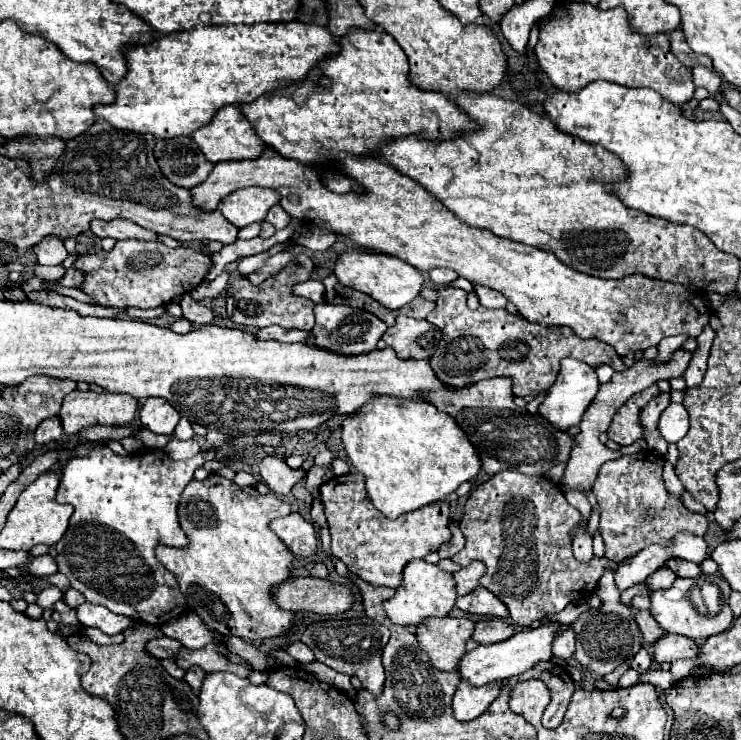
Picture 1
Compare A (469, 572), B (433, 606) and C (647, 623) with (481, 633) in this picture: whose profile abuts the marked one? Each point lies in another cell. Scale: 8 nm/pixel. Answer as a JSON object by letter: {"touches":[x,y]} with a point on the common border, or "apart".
{"A":"apart","B":"apart","C":"apart"}

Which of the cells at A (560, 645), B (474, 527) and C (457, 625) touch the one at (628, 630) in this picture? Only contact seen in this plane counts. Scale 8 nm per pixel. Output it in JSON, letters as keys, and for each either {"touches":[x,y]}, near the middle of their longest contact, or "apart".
{"A":{"touches":[574,640]},"B":{"touches":[601,576]},"C":"apart"}

